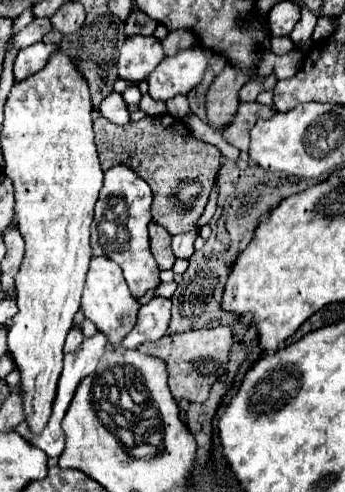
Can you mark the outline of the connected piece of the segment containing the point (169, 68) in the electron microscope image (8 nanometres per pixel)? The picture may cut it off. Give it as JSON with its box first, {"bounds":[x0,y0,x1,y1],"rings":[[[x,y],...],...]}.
{"bounds":[148,46,212,102],"rings":[[[192,46],[174,58],[164,58],[148,78],[148,94],[164,102],[178,94],[188,94],[200,84],[210,58],[212,52],[202,46]]]}

